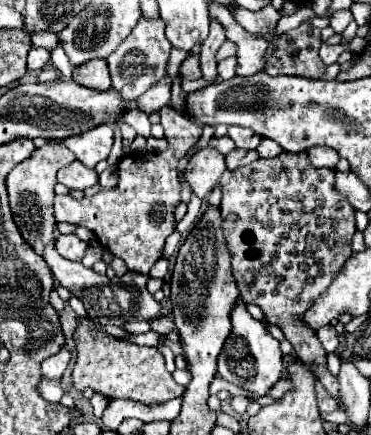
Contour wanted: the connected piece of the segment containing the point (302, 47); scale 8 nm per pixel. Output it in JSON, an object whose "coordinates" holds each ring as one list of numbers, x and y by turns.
{"coordinates":[[307,22,269,42,265,52,265,72,271,76,289,74,305,78,323,78,325,66,319,58,319,30]]}

